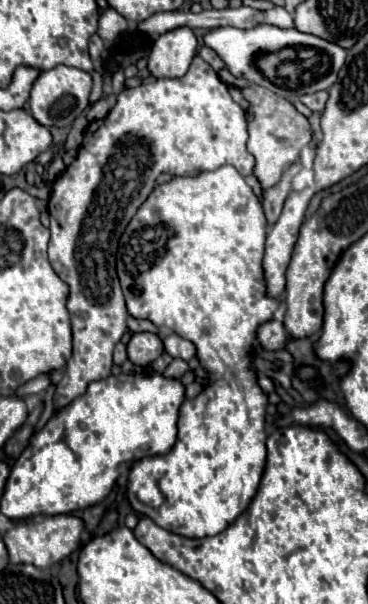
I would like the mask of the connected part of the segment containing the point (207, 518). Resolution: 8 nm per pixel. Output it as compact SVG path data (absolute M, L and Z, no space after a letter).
M222 166L218 170L202 172L198 176L186 176L186 178L184 176L174 176L172 180L168 180L164 184L156 184L154 190L150 192L150 196L142 202L142 206L138 208L138 212L134 214L134 218L126 226L126 230L124 230L122 238L120 238L120 244L118 244L116 274L118 274L122 290L124 290L126 308L130 312L130 316L146 318L146 320L154 322L156 326L170 328L178 336L188 338L190 342L194 342L202 366L210 372L210 384L212 386L206 386L204 392L196 400L184 402L182 408L180 408L178 440L174 444L174 448L170 452L166 452L166 454L148 456L134 462L134 466L130 468L130 476L128 476L128 502L130 502L130 506L138 514L148 516L150 520L154 520L160 528L166 528L166 530L170 530L170 532L174 532L178 536L184 536L184 538L206 538L206 536L216 536L216 534L224 532L250 506L250 500L256 496L258 484L260 484L262 474L264 474L266 456L268 456L268 452L266 452L266 434L264 434L266 394L256 386L256 376L254 376L254 372L250 372L250 348L254 344L256 328L262 322L272 320L272 314L278 308L278 300L266 298L266 294L264 294L266 292L266 284L264 284L264 276L262 276L264 240L266 240L266 218L264 218L262 204L258 202L258 198L254 196L254 192L246 184L246 180L236 172L236 168Z

